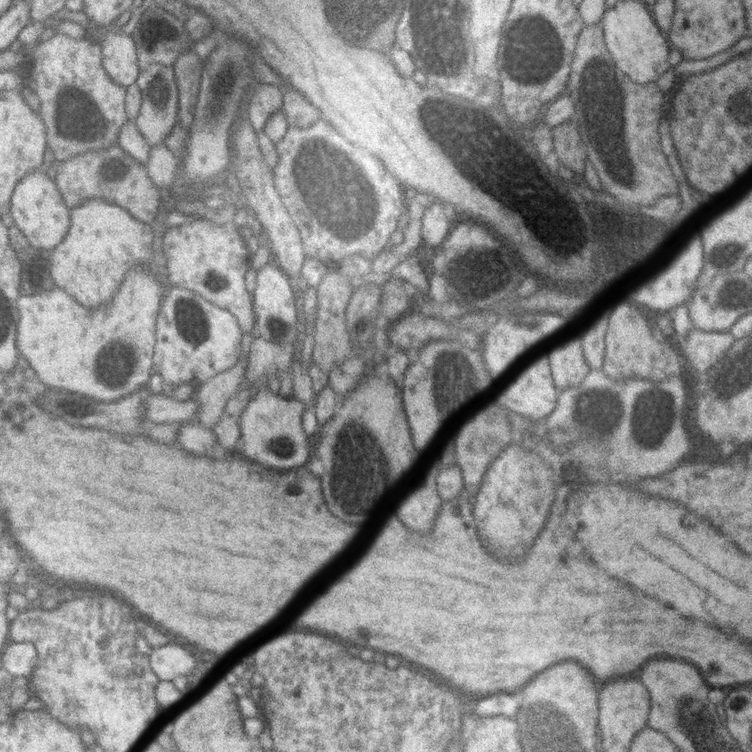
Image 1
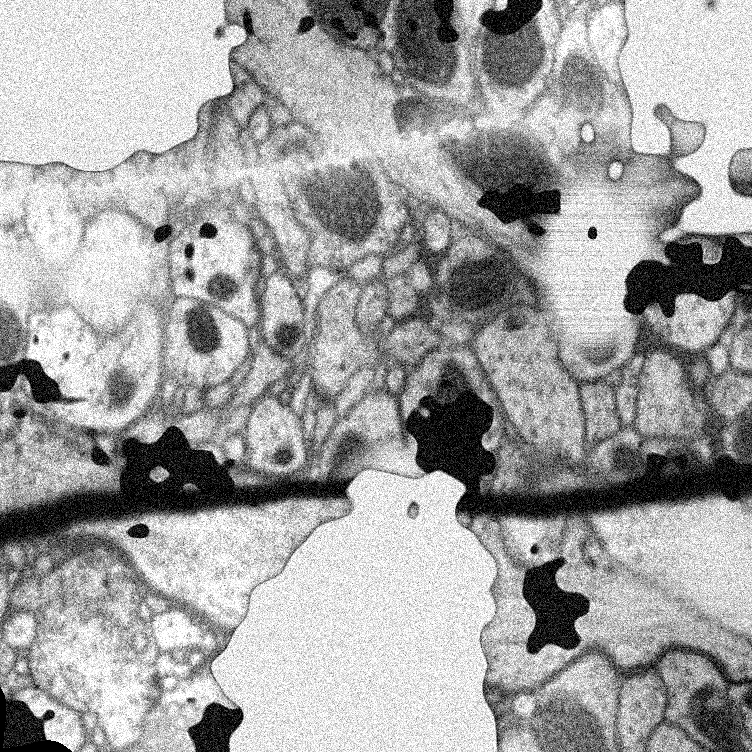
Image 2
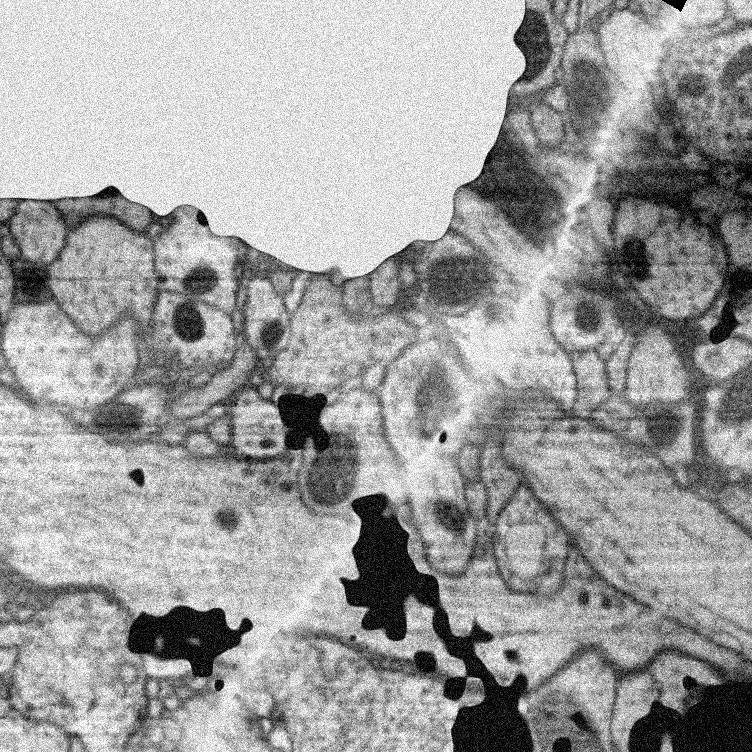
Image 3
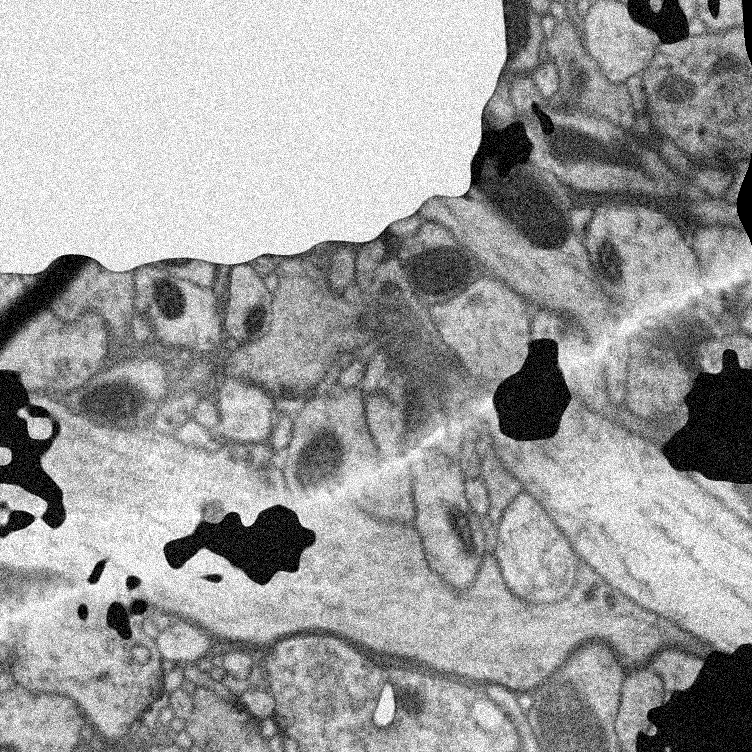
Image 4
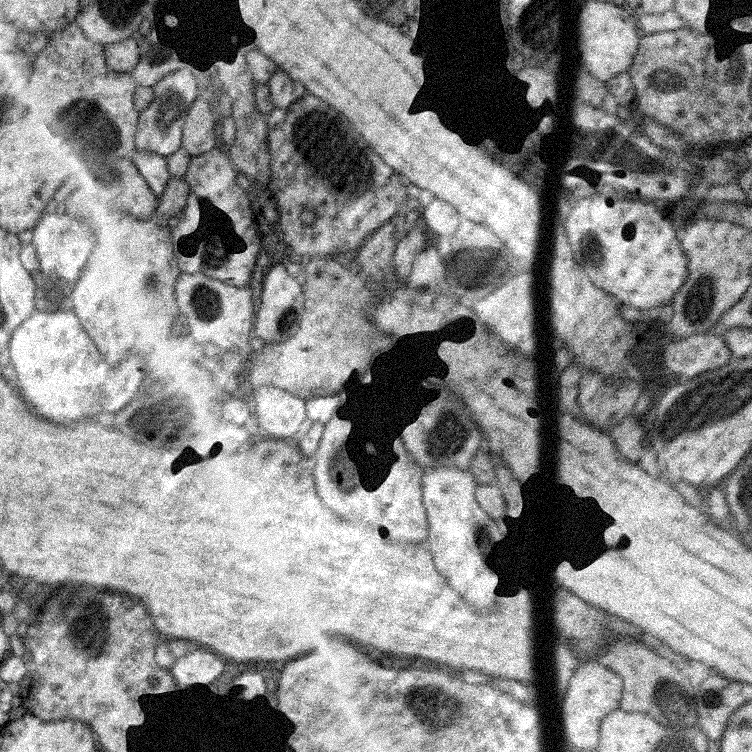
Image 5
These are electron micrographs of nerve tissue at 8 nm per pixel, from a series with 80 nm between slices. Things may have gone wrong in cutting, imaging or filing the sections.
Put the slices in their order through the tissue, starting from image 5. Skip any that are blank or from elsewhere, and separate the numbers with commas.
5, 4, 3, 2, 1

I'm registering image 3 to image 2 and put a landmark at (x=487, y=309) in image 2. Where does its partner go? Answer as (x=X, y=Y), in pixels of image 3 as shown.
(x=469, y=300)

